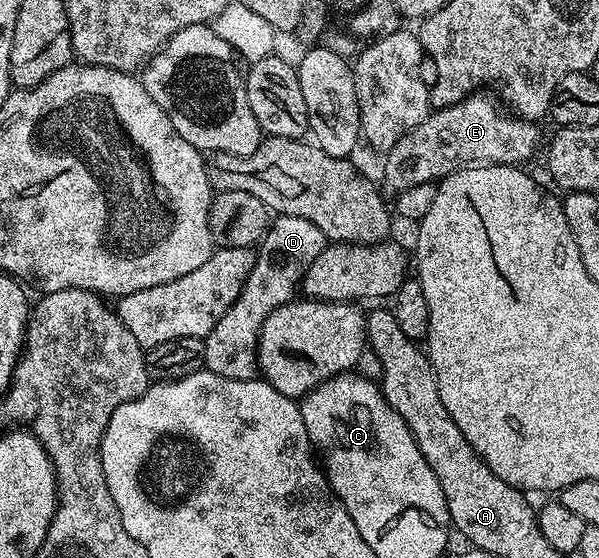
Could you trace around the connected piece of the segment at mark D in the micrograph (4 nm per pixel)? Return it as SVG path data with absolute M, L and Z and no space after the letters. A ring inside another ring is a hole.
M276 215L269 222L268 231L258 244L256 264L254 269L250 269L246 285L242 285L238 301L222 313L222 321L218 321L218 325L214 325L214 329L210 329L210 333L203 338L204 370L231 379L257 378L256 346L266 317L270 317L274 309L293 302L306 269L314 265L314 257L318 257L325 246L322 229L318 229L318 225L310 225L306 217Z

